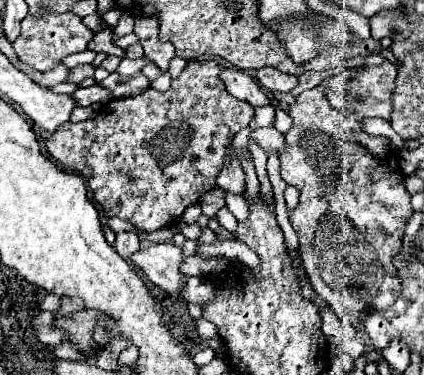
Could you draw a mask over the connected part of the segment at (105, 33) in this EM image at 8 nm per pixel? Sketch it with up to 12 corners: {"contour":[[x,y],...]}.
{"contour":[[104,26],[94,40],[90,50],[116,54],[124,58],[124,50],[112,44],[112,30]]}

